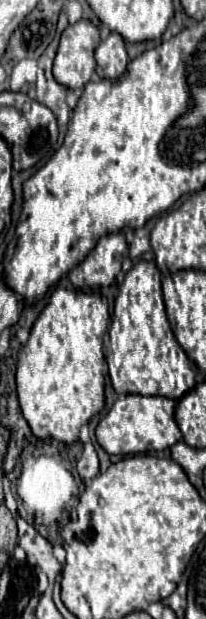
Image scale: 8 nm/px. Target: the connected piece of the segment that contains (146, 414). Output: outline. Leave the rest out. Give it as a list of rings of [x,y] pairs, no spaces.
[[[124,394],[112,404],[108,414],[96,426],[96,440],[108,454],[148,454],[160,452],[182,440],[174,420],[174,400],[164,396],[138,396]]]

